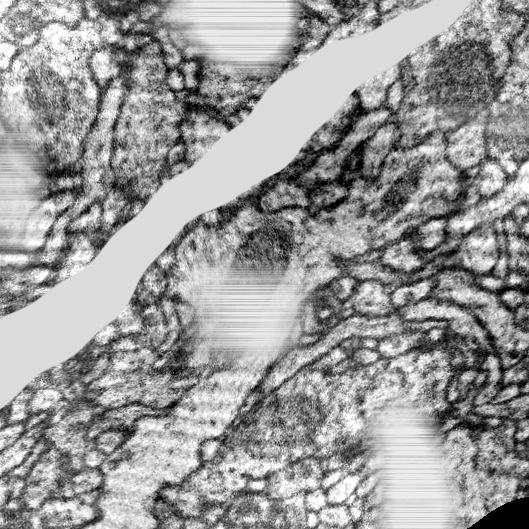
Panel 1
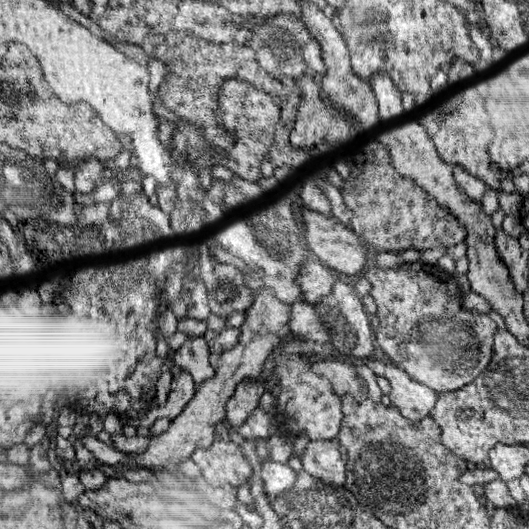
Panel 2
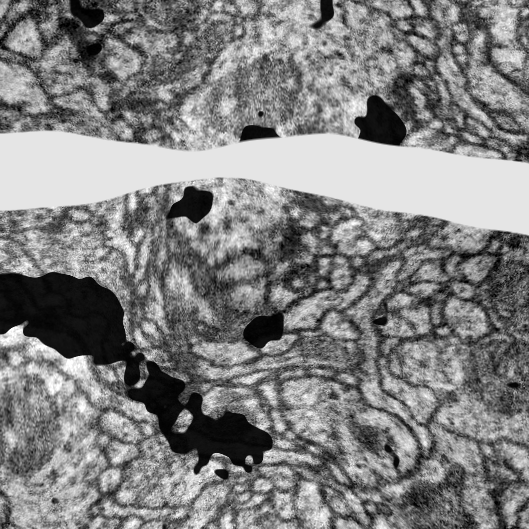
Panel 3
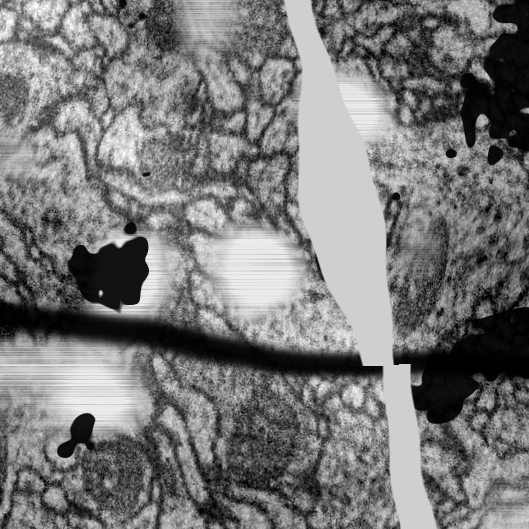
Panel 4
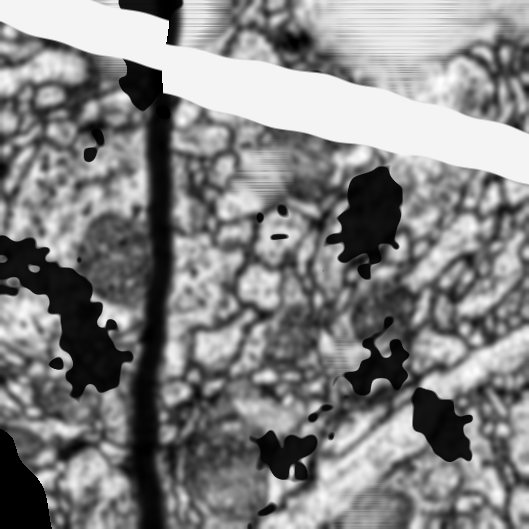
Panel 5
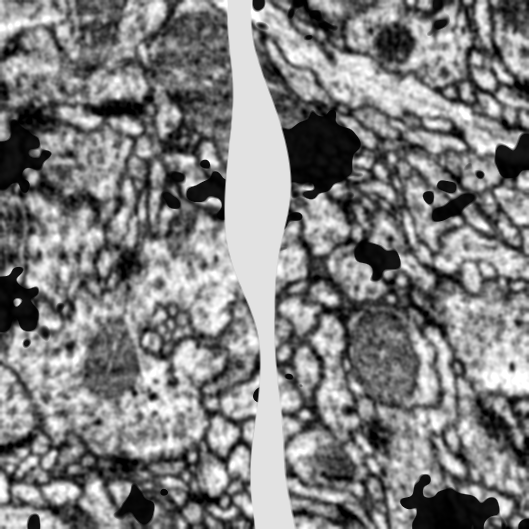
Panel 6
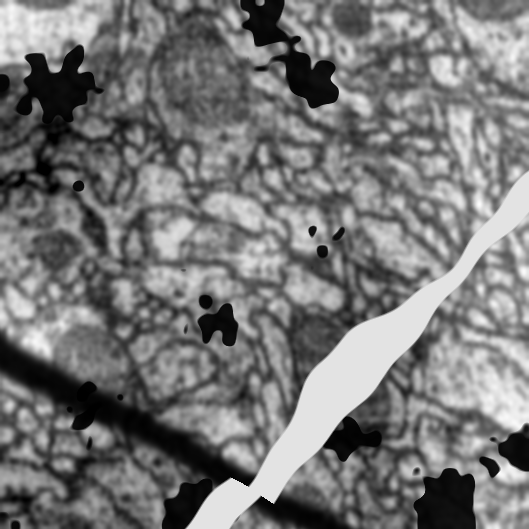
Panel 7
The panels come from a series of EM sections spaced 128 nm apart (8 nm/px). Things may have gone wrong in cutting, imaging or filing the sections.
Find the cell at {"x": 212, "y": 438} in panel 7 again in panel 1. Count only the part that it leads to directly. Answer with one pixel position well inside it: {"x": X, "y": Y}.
{"x": 373, "y": 153}

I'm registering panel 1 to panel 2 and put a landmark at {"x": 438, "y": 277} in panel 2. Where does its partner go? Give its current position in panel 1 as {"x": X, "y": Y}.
{"x": 201, "y": 62}

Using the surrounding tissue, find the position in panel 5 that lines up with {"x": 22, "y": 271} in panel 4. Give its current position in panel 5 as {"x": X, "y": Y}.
{"x": 443, "y": 249}

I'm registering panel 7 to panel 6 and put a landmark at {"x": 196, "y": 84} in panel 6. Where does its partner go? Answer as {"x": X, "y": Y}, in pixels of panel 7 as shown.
{"x": 187, "y": 94}

